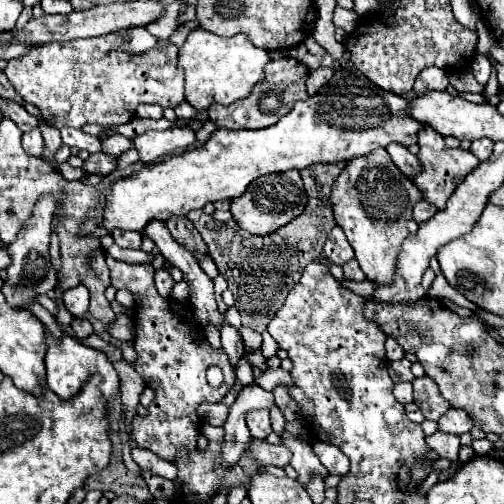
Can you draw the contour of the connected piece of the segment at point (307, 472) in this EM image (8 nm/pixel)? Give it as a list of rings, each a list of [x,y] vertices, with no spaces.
[[[288,431],[280,433],[280,437],[282,437],[282,445],[286,445],[286,447],[294,453],[290,465],[296,469],[298,481],[300,481],[302,485],[306,485],[308,479],[310,479],[312,475],[316,475],[316,473],[320,473],[322,477],[328,475],[328,473],[324,471],[320,459],[316,457],[316,453],[314,453],[314,449],[312,449],[310,443],[306,443],[304,439],[300,439],[298,435],[290,435]]]

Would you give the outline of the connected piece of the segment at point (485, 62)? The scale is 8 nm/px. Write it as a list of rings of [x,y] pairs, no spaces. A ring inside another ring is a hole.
[[[476,55],[474,61],[472,61],[472,65],[470,65],[470,69],[472,69],[472,73],[474,73],[474,77],[476,77],[478,83],[486,83],[488,77],[490,77],[490,71],[492,71],[492,63],[484,55]]]

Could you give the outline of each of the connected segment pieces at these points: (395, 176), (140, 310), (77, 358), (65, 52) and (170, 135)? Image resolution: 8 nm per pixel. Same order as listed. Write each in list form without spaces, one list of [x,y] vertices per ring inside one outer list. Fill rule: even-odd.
[[[376,149],[364,157],[350,159],[340,171],[332,185],[330,203],[334,219],[344,229],[366,279],[382,285],[392,281],[400,243],[418,227],[412,219],[412,207],[420,199],[422,191],[412,179],[400,175],[400,169],[392,163],[386,149]]]
[[[106,255],[106,263],[110,269],[110,281],[116,289],[128,289],[132,291],[136,305],[134,305],[134,327],[136,327],[136,339],[134,339],[134,349],[138,353],[136,365],[134,369],[142,375],[144,383],[154,389],[156,399],[154,403],[148,407],[148,417],[136,417],[134,419],[134,439],[140,447],[150,449],[152,453],[156,453],[158,457],[172,461],[176,451],[180,449],[180,445],[186,445],[188,449],[196,447],[198,435],[200,435],[200,419],[196,415],[196,407],[204,401],[208,403],[220,403],[224,399],[224,395],[230,391],[230,387],[236,381],[236,375],[228,363],[228,355],[222,349],[212,349],[210,343],[198,343],[192,337],[192,329],[196,329],[196,319],[192,315],[192,311],[188,309],[188,303],[178,303],[174,299],[164,299],[156,293],[154,287],[154,267],[152,265],[130,265],[130,263],[122,263],[112,259],[110,255]],[[210,365],[218,365],[224,371],[224,383],[220,387],[210,387],[206,381],[206,369]]]
[[[62,335],[58,341],[54,337],[46,337],[48,341],[48,351],[46,351],[46,357],[44,357],[44,363],[46,363],[46,381],[48,381],[48,389],[52,389],[58,397],[62,399],[68,399],[72,395],[76,395],[80,391],[80,387],[86,383],[88,375],[92,373],[100,373],[104,377],[102,381],[102,395],[106,401],[110,401],[116,393],[118,393],[118,375],[112,367],[112,363],[106,359],[106,355],[98,349],[92,349],[92,347],[86,347],[82,345],[78,339],[70,337],[70,335]]]
[[[108,33],[96,39],[74,39],[64,43],[46,43],[40,47],[30,47],[26,55],[8,61],[4,73],[22,97],[42,111],[42,119],[52,127],[56,125],[58,129],[80,129],[86,123],[96,123],[104,129],[108,129],[110,125],[122,125],[136,115],[136,107],[140,103],[160,105],[162,109],[173,109],[180,105],[184,101],[184,71],[176,67],[178,47],[154,47],[150,51],[144,51],[142,55],[128,55],[120,47],[120,41],[124,39],[128,39],[124,33]]]
[[[184,125],[184,127],[170,127],[166,131],[146,131],[144,135],[134,139],[134,145],[140,153],[142,163],[154,163],[168,155],[170,151],[184,149],[196,141],[196,133]]]

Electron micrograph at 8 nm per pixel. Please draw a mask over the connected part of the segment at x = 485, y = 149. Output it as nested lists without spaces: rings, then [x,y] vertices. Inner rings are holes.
[[[476,139],[476,141],[472,141],[470,151],[472,151],[480,161],[486,161],[486,159],[492,155],[492,147],[494,147],[494,143],[492,143],[490,139]]]

